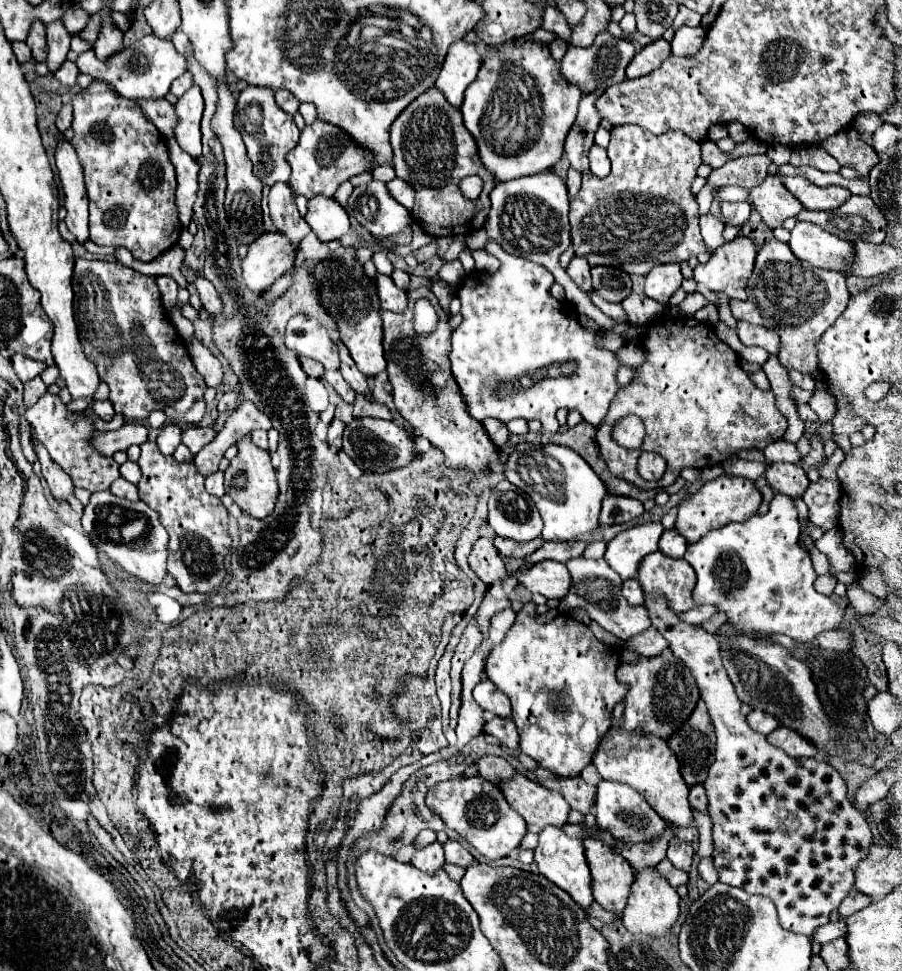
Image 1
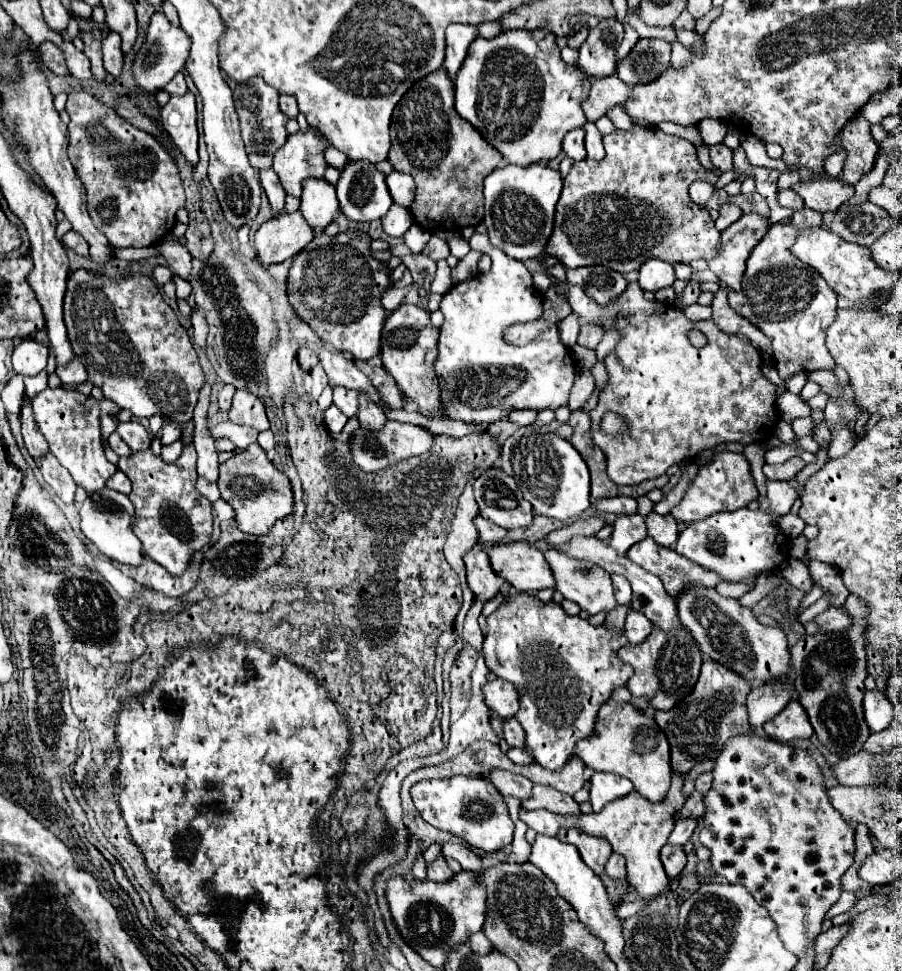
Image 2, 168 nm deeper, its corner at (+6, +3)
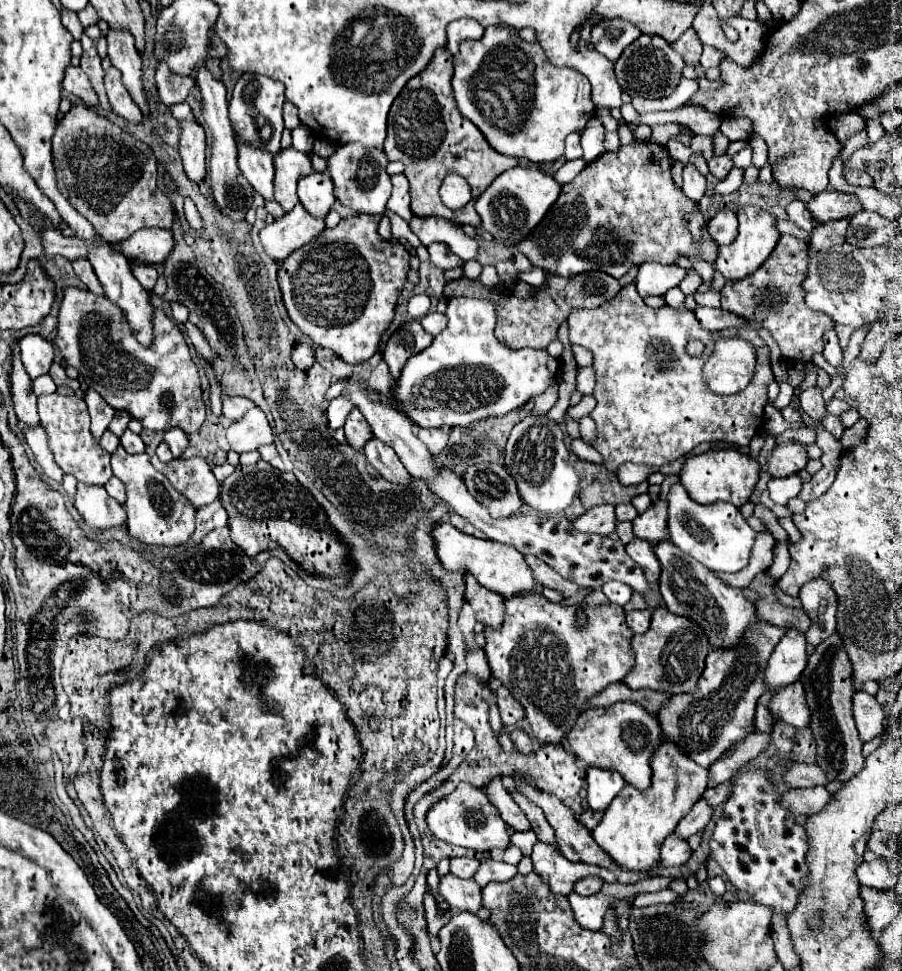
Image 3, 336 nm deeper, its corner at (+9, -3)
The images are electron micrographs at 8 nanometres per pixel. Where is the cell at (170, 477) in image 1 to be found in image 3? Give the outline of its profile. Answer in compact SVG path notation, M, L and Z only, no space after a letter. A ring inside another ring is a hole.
M122 446L116 448L112 454L112 470L114 476L120 478L126 486L128 500L124 504L126 508L126 528L130 536L146 546L182 546L190 540L196 528L196 508L188 502L186 496L182 496L170 480L158 472L150 464L150 456L144 454L128 454Z

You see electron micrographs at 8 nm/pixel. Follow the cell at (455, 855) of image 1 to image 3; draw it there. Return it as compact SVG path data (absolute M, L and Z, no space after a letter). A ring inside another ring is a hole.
M452 858L450 860L450 872L462 878L472 878L478 870L478 860L476 858Z

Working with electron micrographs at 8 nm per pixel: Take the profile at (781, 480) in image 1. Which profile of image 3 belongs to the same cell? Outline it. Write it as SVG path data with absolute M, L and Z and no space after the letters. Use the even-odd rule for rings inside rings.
M778 444L768 458L768 474L772 478L788 478L806 468L808 456L802 444Z

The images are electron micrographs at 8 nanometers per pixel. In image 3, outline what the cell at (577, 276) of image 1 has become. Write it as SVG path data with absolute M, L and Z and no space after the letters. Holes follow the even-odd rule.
M634 284L624 286L616 298L604 302L598 308L574 308L568 316L570 326L570 344L580 344L594 354L594 368L596 368L596 388L594 398L598 400L596 408L592 410L590 418L598 426L598 436L592 446L600 452L602 464L616 472L622 464L634 462L644 464L648 468L660 468L684 454L690 454L702 442L732 442L738 446L748 446L752 436L762 426L764 406L768 402L768 384L774 380L770 360L766 358L766 346L762 346L762 338L756 330L720 330L708 332L698 326L694 312L680 308L674 310L670 306L650 308L642 302L640 294L636 292ZM720 338L744 338L756 350L756 372L752 382L734 396L718 396L714 394L708 384L704 382L704 364L714 352L714 344ZM688 340L702 340L706 352L702 358L690 358L686 354Z

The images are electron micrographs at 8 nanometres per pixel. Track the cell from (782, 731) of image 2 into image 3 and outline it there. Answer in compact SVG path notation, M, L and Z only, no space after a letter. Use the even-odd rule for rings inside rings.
M794 682L794 686L788 686L786 690L782 690L782 694L774 694L774 698L770 698L768 708L776 720L790 724L796 730L808 728L810 708L806 706L806 698L802 694L800 682Z

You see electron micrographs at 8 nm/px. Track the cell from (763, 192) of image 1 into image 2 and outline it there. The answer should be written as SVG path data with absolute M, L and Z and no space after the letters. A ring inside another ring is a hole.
M779 190L779 204L785 206L785 208L793 208L793 210L803 210L805 208L803 200L793 190Z

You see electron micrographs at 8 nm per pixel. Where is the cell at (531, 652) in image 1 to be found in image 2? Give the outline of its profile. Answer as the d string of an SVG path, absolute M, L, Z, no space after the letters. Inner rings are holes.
M511 594L499 608L487 618L487 636L483 642L483 658L487 668L507 680L519 690L521 708L515 714L527 734L527 748L533 750L535 762L543 768L559 770L575 754L575 744L593 732L595 716L599 706L609 700L611 692L633 676L633 668L619 660L617 652L625 646L625 634L605 628L603 624L593 626L581 616L569 616L561 604L541 602L529 594Z

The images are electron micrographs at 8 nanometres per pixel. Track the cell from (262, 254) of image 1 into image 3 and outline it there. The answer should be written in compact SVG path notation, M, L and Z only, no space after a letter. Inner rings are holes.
M302 204L294 206L288 214L274 220L270 226L260 230L260 242L266 254L280 262L294 250L308 244L318 232L324 230L324 220L312 218Z

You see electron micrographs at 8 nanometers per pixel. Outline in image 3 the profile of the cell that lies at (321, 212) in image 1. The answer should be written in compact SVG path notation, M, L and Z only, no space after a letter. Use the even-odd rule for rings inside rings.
M314 172L306 178L298 180L298 198L302 206L314 216L314 218L326 218L330 208L334 206L336 198L332 192L332 182L326 172Z

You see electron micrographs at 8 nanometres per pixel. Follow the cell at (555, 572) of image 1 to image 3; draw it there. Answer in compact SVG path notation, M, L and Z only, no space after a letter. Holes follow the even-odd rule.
M438 524L434 530L434 540L436 540L436 552L440 562L444 564L446 570L464 570L474 574L474 578L488 590L510 598L516 594L524 594L524 592L532 592L538 582L534 578L532 568L528 566L524 554L520 554L514 546L508 544L498 544L492 540L480 540L468 534L462 534L460 530L456 530L452 524Z

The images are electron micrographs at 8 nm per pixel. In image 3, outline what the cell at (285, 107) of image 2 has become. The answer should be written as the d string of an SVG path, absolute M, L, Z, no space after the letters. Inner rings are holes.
M284 102L284 124L288 130L294 130L298 122L298 108L292 106L292 102Z

